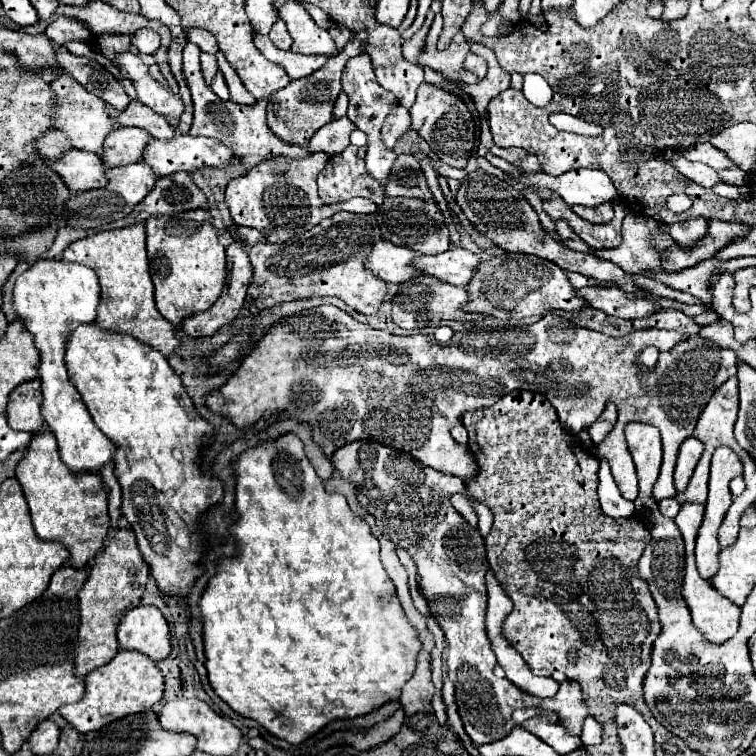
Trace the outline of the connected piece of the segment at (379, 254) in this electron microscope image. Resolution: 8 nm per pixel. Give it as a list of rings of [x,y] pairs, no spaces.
[[[377,241],[369,257],[365,259],[365,269],[385,283],[403,283],[411,277],[421,275],[409,265],[413,257],[415,253],[407,247],[397,247],[389,241]]]

